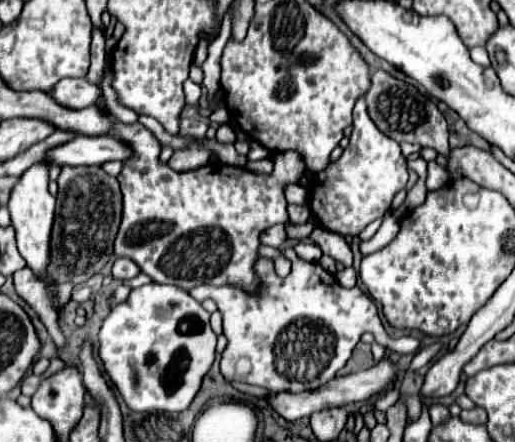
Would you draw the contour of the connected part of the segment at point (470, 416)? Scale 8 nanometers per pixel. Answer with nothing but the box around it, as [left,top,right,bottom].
[460,407,486,425]

